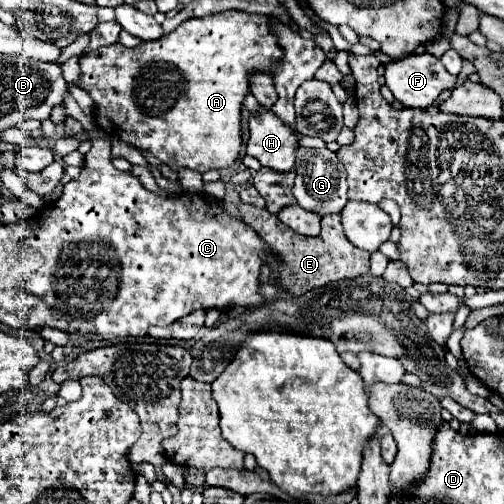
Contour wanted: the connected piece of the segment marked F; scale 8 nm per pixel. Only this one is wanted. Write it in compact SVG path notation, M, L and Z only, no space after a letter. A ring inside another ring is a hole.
M413 53L401 61L385 63L385 85L391 89L395 99L401 101L405 107L425 109L435 103L435 99L443 89L453 89L457 85L457 77L447 73L447 69L443 69L443 63L437 57L429 53L421 53L421 55Z

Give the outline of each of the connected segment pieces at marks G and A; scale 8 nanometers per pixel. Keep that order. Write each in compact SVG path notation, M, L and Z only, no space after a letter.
M299 147L293 169L297 173L295 185L293 185L293 195L295 195L295 201L303 209L311 209L313 213L319 213L321 217L325 217L327 213L341 211L341 207L347 203L347 183L345 183L343 163L327 147L323 147L323 149Z
M223 11L217 15L187 19L173 33L141 43L133 49L117 41L95 53L81 55L79 87L91 93L97 105L95 121L109 137L121 137L137 149L155 155L173 171L189 167L205 173L207 169L231 167L237 161L243 143L241 107L249 93L249 79L255 71L267 75L275 73L275 65L279 65L283 57L283 49L279 49L279 41L275 41L269 27L269 15Z

